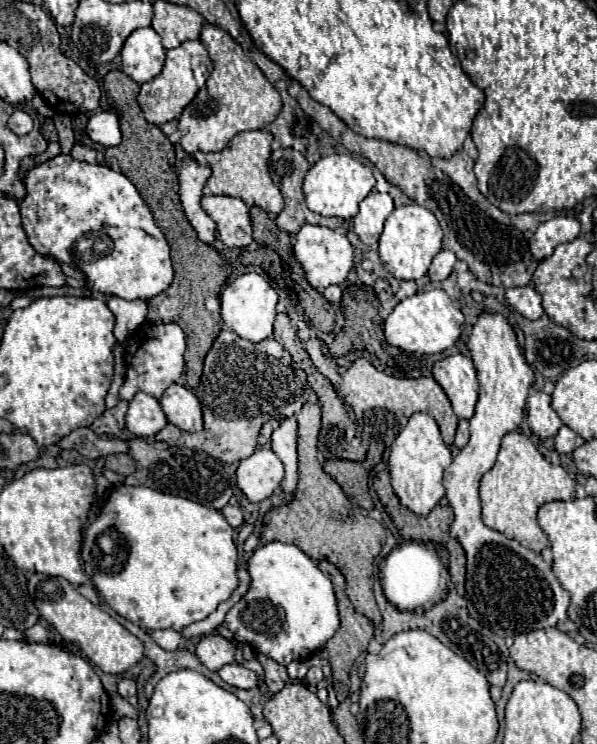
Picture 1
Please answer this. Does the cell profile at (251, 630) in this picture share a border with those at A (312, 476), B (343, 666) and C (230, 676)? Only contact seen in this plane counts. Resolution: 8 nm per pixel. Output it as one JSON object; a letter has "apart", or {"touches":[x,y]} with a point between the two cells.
{"A":{"touches":[295,545]},"B":{"touches":[336,603]},"C":"apart"}

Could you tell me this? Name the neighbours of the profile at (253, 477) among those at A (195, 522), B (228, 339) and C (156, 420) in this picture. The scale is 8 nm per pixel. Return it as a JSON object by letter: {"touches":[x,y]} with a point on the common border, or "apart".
{"A":"apart","B":{"touches":[248,455]},"C":"apart"}

